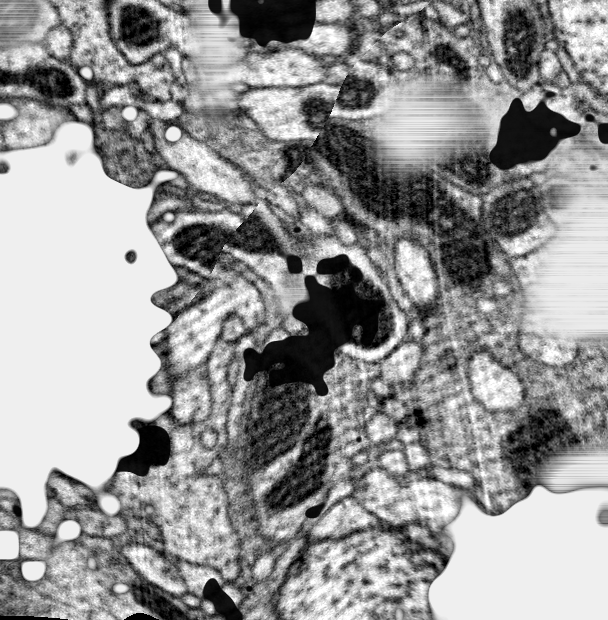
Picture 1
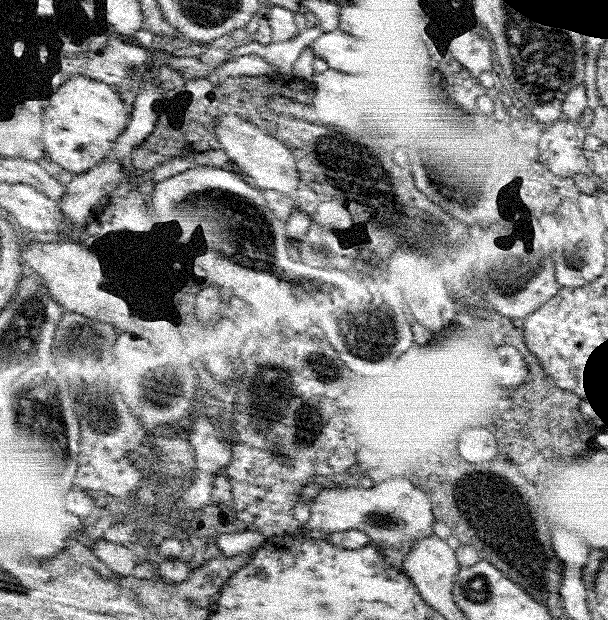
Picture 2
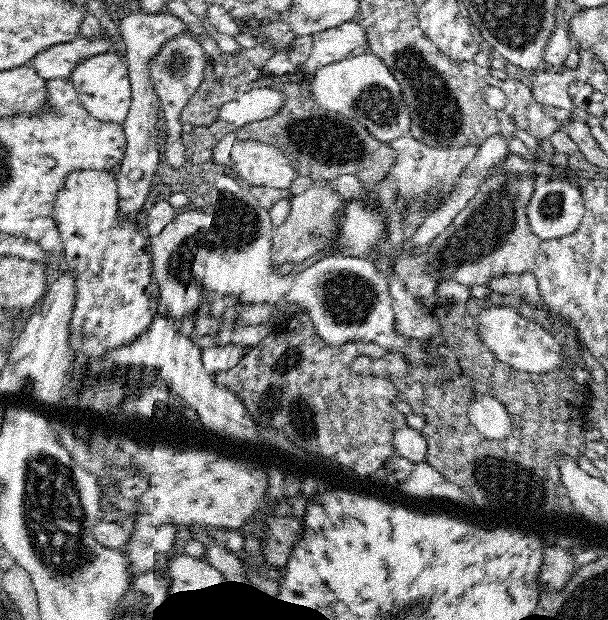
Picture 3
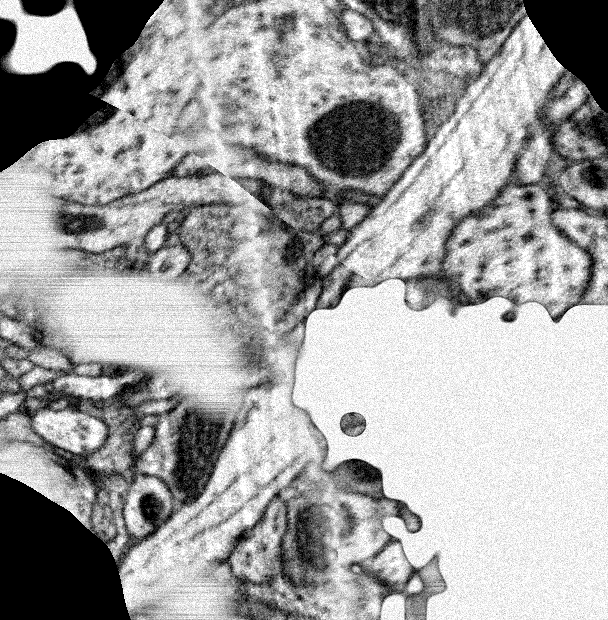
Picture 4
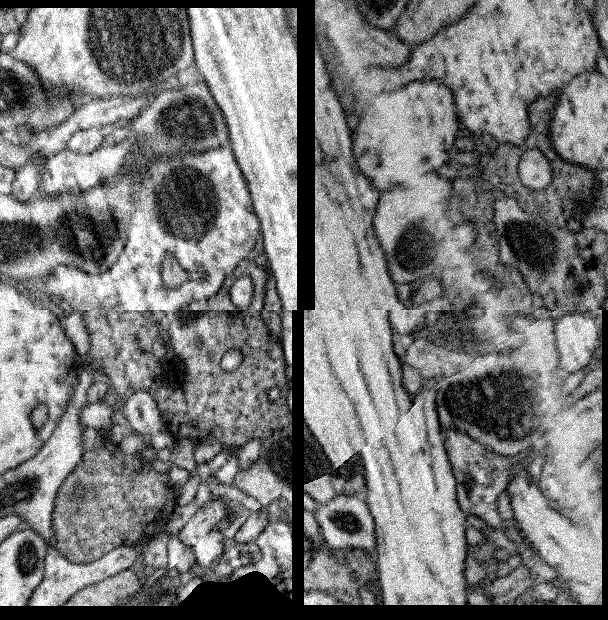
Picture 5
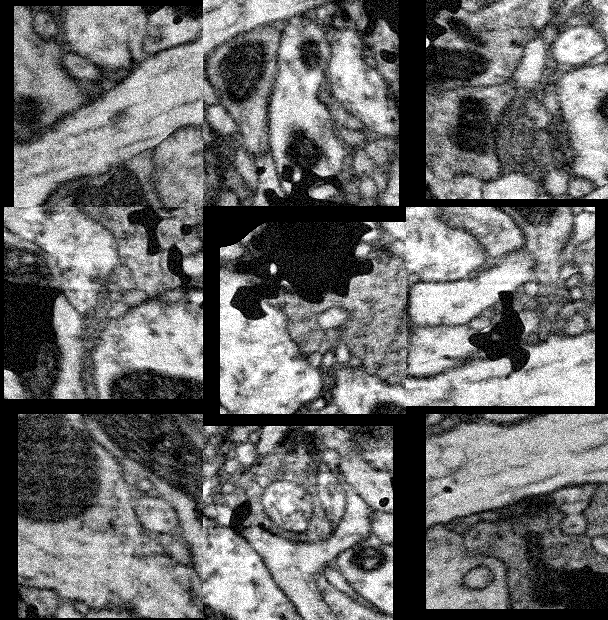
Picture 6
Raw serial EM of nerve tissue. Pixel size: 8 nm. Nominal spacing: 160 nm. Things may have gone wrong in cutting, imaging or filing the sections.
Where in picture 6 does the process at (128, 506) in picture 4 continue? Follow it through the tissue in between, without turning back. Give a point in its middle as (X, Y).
(302, 137)

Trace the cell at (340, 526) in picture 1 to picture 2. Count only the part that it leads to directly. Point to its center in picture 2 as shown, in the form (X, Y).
(396, 513)

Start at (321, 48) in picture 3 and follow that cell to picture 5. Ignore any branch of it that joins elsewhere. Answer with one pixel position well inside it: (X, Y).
(577, 341)

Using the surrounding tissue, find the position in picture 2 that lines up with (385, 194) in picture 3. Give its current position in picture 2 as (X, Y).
(393, 229)

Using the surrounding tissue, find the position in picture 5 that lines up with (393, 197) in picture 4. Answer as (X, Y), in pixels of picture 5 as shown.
(263, 200)

